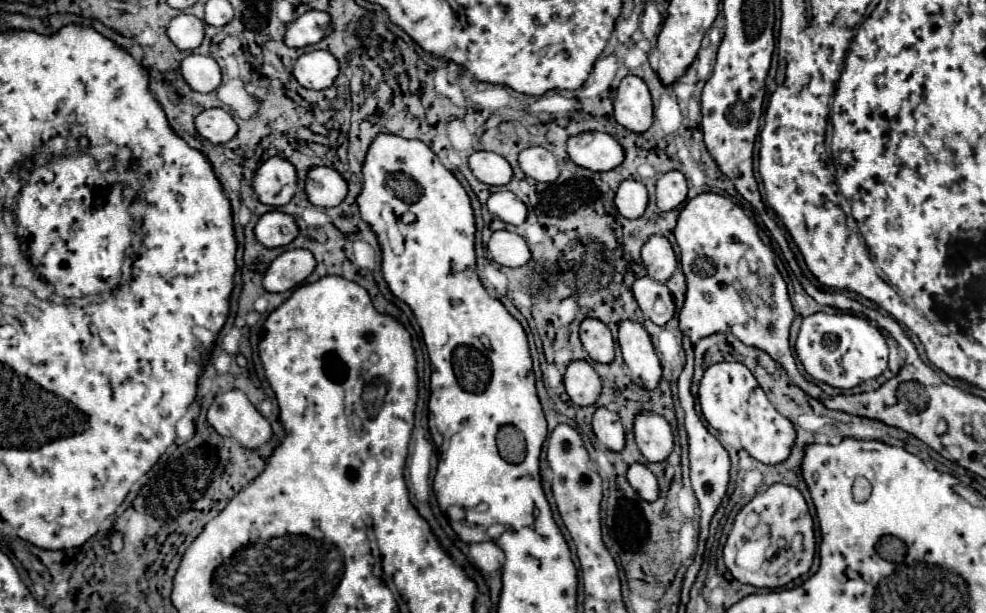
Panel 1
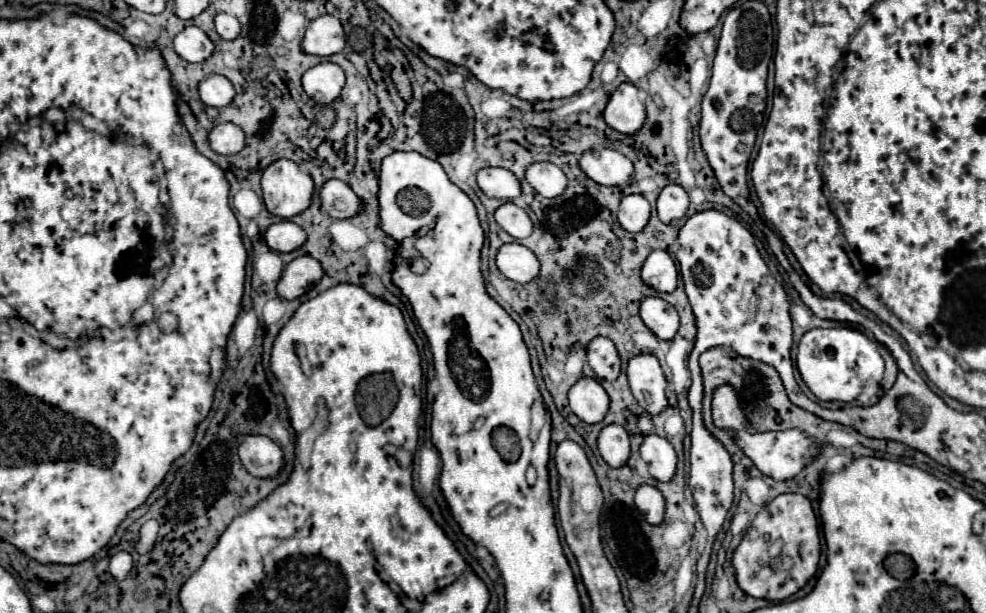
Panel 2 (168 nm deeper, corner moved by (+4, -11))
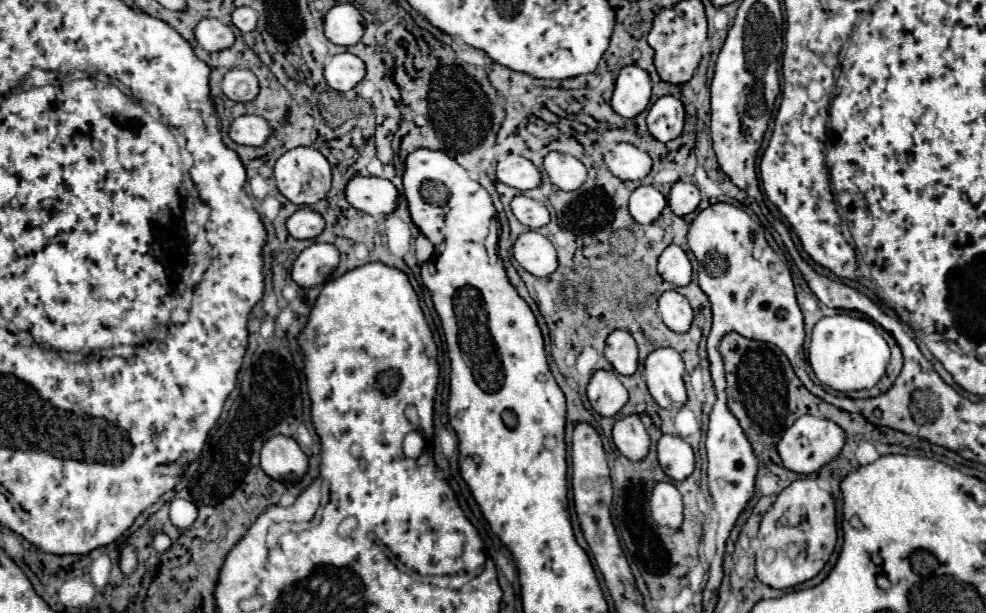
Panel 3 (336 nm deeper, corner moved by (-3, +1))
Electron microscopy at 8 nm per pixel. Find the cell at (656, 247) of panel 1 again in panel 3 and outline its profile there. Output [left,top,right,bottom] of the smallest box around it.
[658,244,692,286]

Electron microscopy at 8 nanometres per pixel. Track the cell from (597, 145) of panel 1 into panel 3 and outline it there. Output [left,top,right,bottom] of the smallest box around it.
[604,142,652,180]

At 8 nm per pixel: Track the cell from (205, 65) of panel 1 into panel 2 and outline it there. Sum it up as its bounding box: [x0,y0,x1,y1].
[199,74,233,106]

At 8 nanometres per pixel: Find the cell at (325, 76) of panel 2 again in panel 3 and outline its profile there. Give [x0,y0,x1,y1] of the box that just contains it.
[324,52,366,92]

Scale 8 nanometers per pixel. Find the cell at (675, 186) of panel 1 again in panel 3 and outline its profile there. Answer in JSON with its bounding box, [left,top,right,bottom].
[668,182,700,216]

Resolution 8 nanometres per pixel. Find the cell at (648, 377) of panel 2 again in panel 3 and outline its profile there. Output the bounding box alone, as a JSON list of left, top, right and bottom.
[644,348,686,408]

